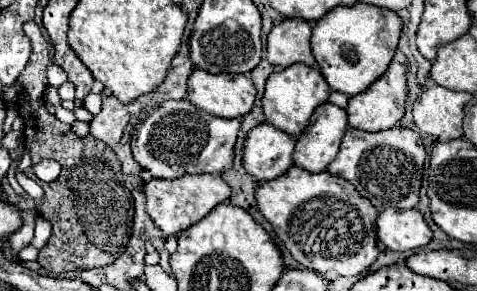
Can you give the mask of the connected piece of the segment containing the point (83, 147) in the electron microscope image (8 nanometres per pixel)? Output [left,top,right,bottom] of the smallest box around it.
[19,20,133,274]

